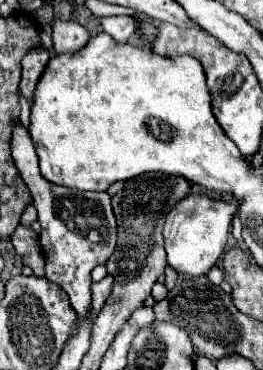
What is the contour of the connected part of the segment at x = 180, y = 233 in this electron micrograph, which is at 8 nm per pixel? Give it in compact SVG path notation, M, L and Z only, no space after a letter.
M201 194L185 196L175 208L171 208L165 220L163 238L165 238L167 264L173 266L179 274L189 274L189 276L207 274L217 264L219 256L225 252L233 214L235 214L235 200L231 202L213 198L209 200L207 196Z

